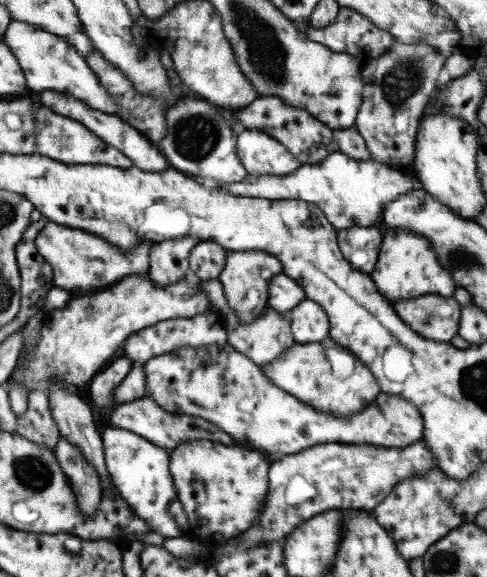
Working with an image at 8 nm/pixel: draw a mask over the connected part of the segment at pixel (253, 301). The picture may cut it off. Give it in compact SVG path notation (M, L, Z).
M225 250L224 268L217 279L220 281L227 305L241 323L249 323L268 307L268 281L282 273L282 264L276 259L273 254L264 251Z

